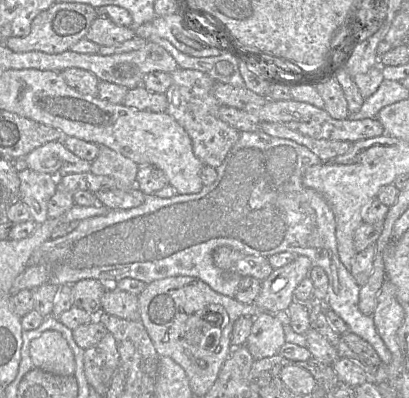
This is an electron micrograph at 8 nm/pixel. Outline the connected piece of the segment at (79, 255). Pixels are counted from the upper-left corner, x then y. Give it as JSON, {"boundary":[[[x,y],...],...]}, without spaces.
{"boundary":[[[262,130],[240,132],[238,141],[228,152],[222,164],[216,168],[217,179],[213,184],[204,186],[200,192],[194,194],[176,194],[175,196],[170,198],[161,198],[156,195],[147,195],[145,196],[144,202],[138,207],[123,210],[109,209],[108,212],[104,215],[84,219],[80,221],[78,227],[76,227],[76,229],[71,233],[63,237],[45,241],[34,252],[28,265],[38,263],[46,264],[50,270],[50,282],[47,283],[53,283],[58,287],[62,285],[73,285],[83,279],[96,279],[107,286],[113,286],[118,281],[124,278],[133,278],[149,284],[153,281],[168,277],[191,276],[205,282],[211,289],[219,294],[227,297],[235,297],[238,286],[243,277],[241,277],[236,272],[227,273],[227,271],[224,271],[215,265],[213,253],[217,248],[221,246],[229,246],[245,255],[263,256],[266,258],[282,252],[289,252],[294,254],[295,256],[303,255],[311,260],[312,266],[323,268],[328,276],[328,295],[326,300],[326,307],[335,312],[343,321],[345,321],[345,323],[349,326],[351,333],[360,336],[368,343],[370,343],[379,355],[384,365],[389,365],[392,361],[392,355],[389,349],[386,347],[382,338],[377,333],[373,316],[366,316],[359,310],[359,291],[361,287],[356,283],[350,271],[346,269],[346,267],[339,259],[335,232],[336,223],[333,211],[321,194],[303,185],[303,176],[306,170],[311,166],[319,164],[320,162],[321,160],[317,155],[315,155],[305,146],[300,145],[292,140],[273,137],[264,133]]]}

